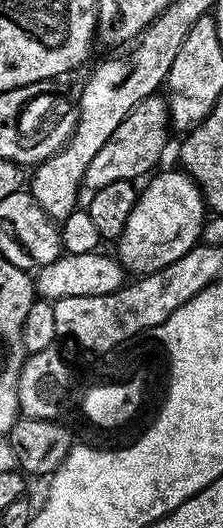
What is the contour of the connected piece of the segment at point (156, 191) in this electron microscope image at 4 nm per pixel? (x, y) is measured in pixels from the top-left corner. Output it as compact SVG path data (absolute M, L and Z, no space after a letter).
M161 169L143 183L144 190L142 186L136 195L134 212L130 212L126 228L122 228L122 236L115 243L115 253L125 271L133 270L133 275L156 274L166 264L174 264L178 256L186 256L201 241L206 221L204 193L183 169L175 169Z

